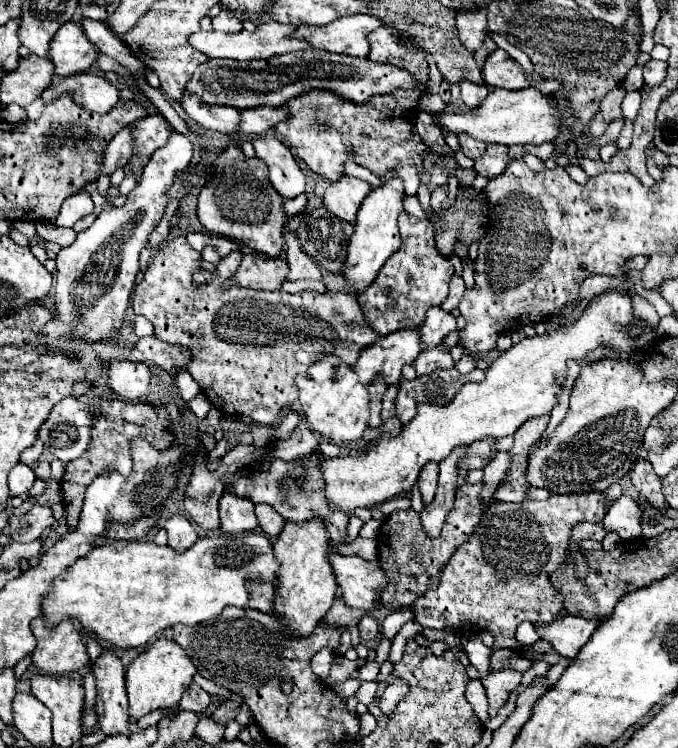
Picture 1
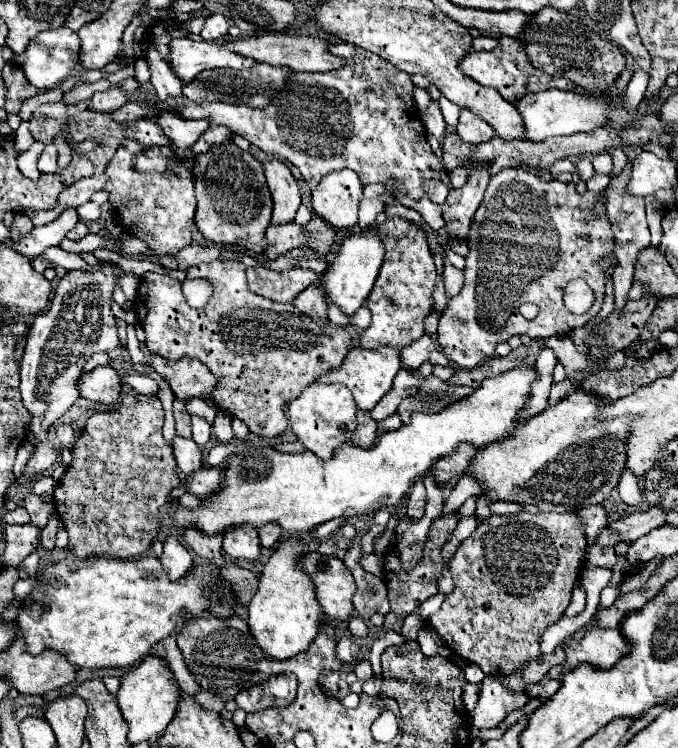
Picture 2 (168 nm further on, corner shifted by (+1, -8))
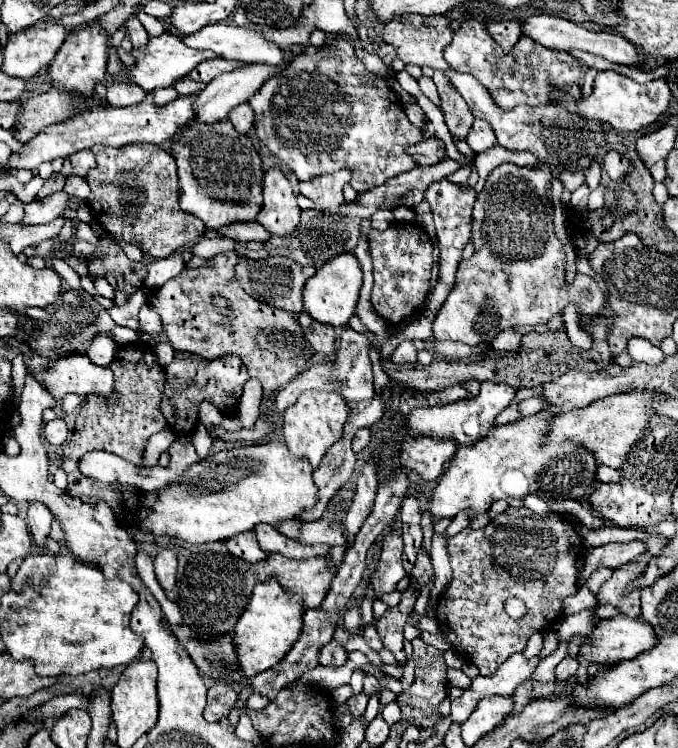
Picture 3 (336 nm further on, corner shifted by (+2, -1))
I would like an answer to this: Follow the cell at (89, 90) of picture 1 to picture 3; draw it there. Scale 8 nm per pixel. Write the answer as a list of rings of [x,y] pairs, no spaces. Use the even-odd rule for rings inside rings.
[[[129,81],[119,83],[107,83],[107,101],[115,107],[129,107],[135,103],[141,103],[145,99],[145,91]]]

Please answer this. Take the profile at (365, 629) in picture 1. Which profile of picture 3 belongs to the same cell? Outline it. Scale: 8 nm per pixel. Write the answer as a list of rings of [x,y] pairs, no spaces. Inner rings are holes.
[[[331,641],[323,653],[321,653],[321,665],[333,665],[333,667],[341,667],[347,663],[347,651],[343,649],[343,645],[339,645],[337,641]]]

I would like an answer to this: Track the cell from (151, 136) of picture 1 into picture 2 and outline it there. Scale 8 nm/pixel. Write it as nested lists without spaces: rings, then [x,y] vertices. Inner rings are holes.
[[[124,140],[106,166],[106,192],[114,206],[114,222],[128,234],[144,240],[156,254],[178,254],[192,242],[192,224],[196,212],[194,182],[186,178],[186,165],[170,160],[172,152],[158,146],[142,146]],[[176,184],[176,188],[172,188]]]

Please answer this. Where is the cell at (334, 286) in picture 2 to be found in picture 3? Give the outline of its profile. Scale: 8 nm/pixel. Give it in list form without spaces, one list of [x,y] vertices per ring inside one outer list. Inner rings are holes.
[[[339,253],[331,261],[327,261],[317,273],[305,283],[305,293],[303,293],[303,309],[311,313],[321,323],[341,327],[345,325],[353,315],[359,299],[359,289],[363,283],[363,271],[361,263],[353,253]]]

